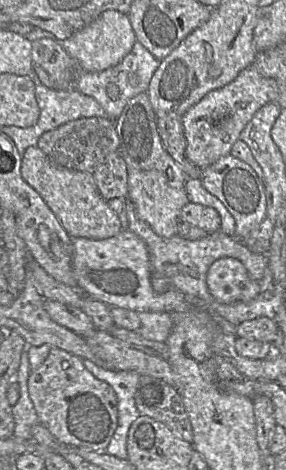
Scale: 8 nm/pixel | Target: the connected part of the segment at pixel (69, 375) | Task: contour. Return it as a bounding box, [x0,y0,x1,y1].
[28,347,117,452]

